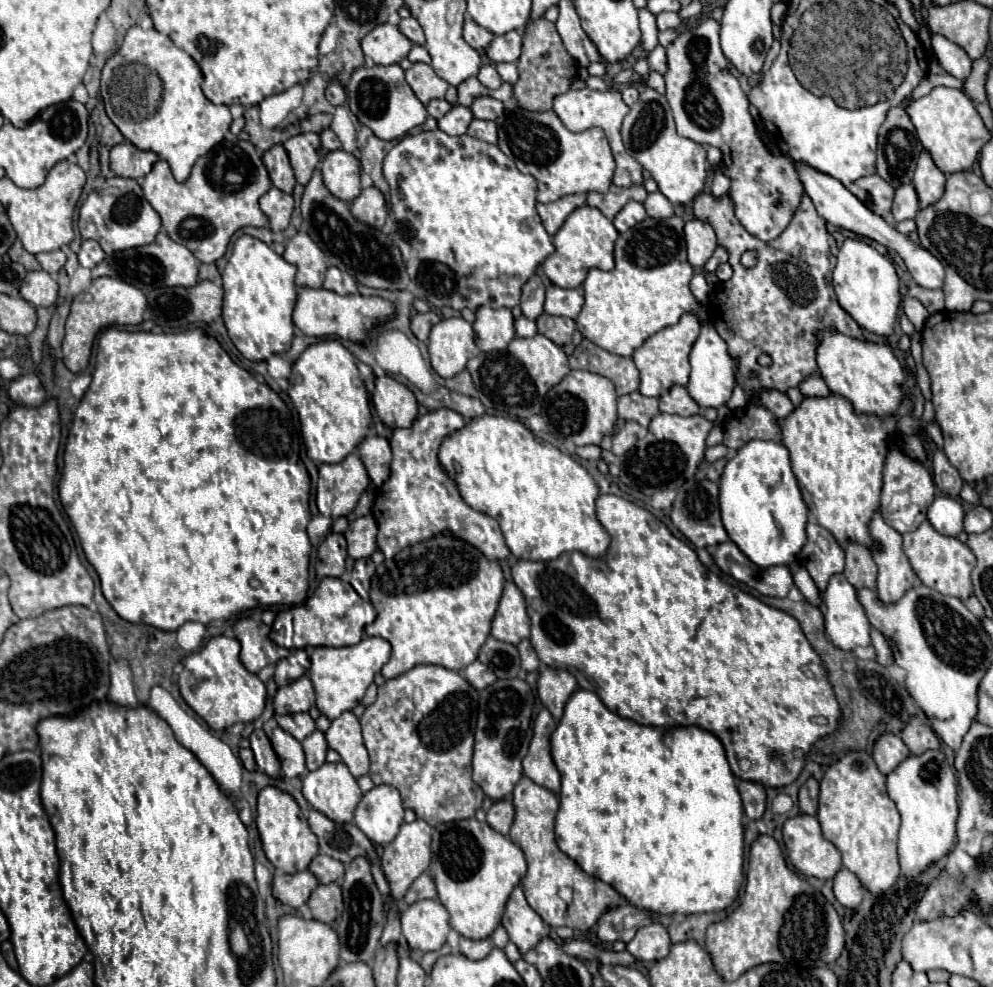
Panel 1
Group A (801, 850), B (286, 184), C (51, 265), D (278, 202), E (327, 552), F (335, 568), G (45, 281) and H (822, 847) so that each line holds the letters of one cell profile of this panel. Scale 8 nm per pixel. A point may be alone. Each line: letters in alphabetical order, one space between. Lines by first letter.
A H
B
C
D
E F
G

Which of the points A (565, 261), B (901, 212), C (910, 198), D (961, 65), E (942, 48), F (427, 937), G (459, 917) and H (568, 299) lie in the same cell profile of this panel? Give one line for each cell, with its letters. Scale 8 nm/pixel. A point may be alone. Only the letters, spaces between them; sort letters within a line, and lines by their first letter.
A
B C
D E
F
G
H

